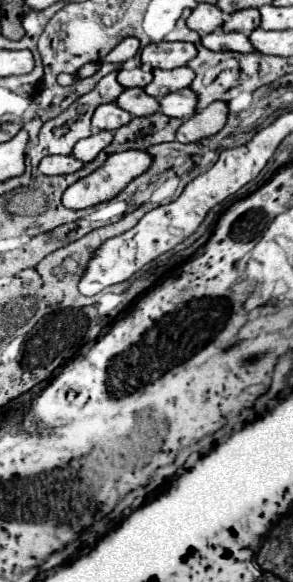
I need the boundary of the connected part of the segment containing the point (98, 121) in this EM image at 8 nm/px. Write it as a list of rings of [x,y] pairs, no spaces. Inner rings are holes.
[[[102,104],[102,106],[98,106],[96,108],[96,112],[94,112],[94,116],[92,116],[92,130],[96,132],[96,130],[110,130],[110,132],[114,132],[114,130],[118,130],[118,128],[122,128],[124,124],[128,124],[132,120],[132,116],[126,112],[126,110],[122,110],[118,104]]]

